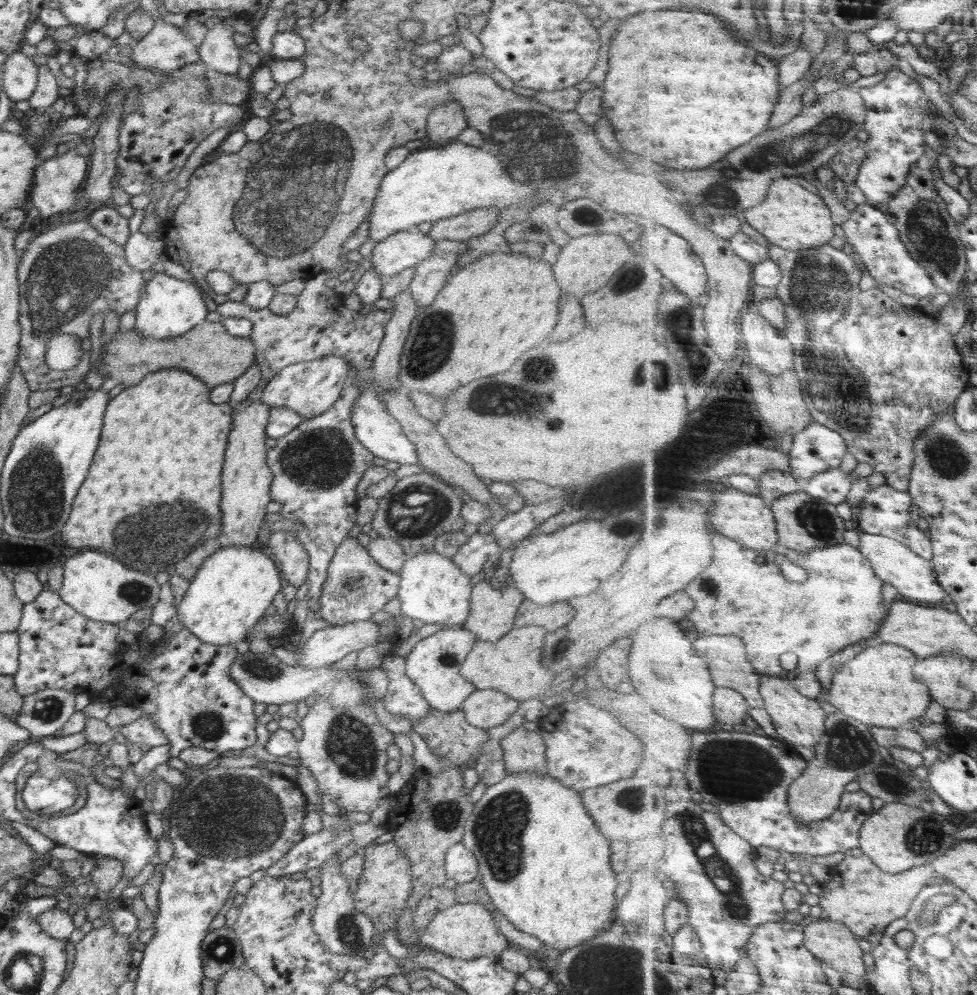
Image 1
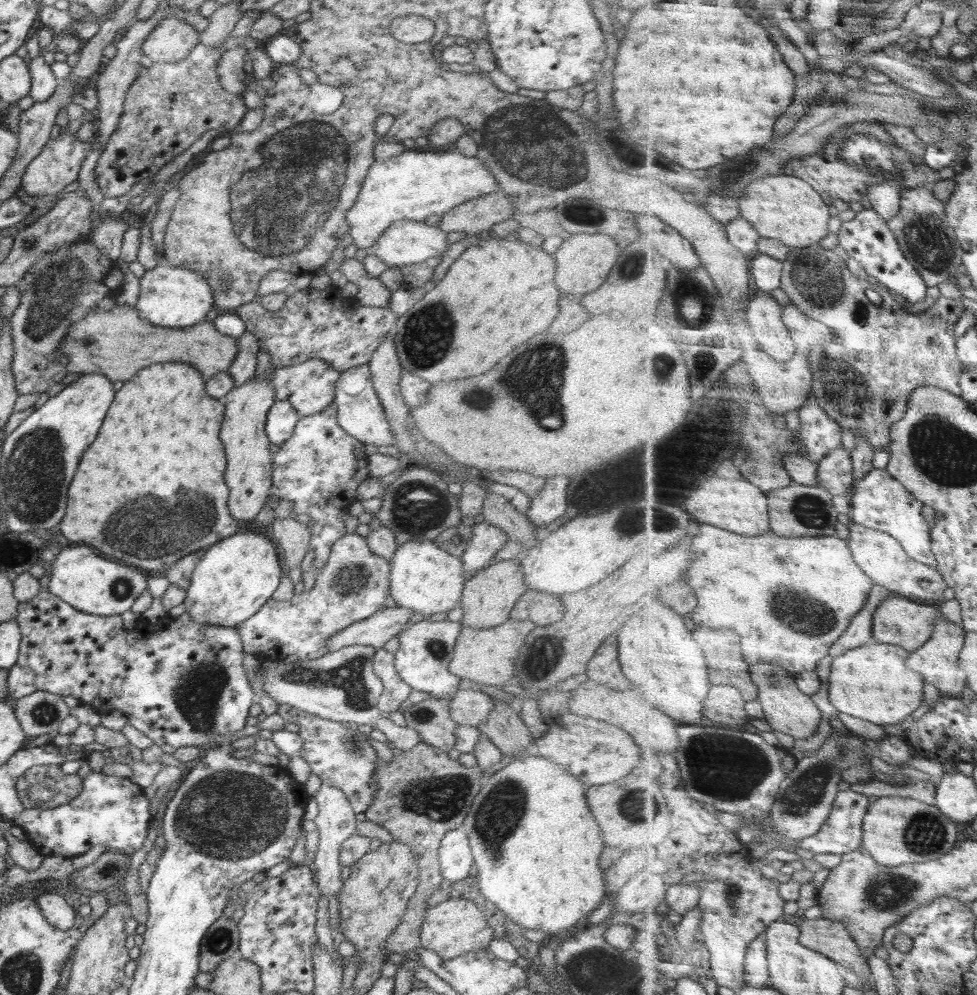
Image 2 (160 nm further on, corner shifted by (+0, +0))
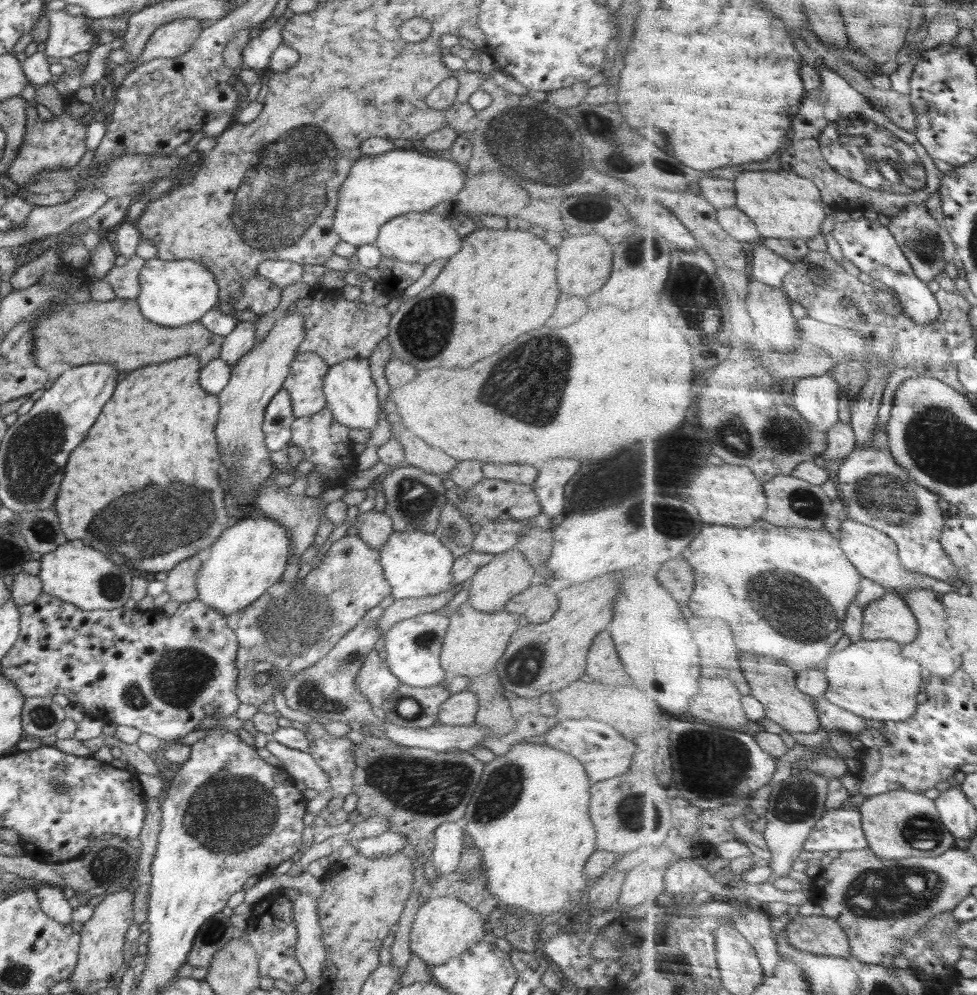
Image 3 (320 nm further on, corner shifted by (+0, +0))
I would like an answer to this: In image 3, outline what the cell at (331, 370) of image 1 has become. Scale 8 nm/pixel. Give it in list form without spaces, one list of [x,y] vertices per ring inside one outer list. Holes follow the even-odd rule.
[[[298,352],[290,363],[283,388],[290,395],[296,419],[313,416],[327,406],[323,393],[323,378],[328,369],[325,360],[316,353]]]

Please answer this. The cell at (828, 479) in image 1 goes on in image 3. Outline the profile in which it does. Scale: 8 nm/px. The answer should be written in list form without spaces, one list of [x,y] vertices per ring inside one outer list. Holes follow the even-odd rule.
[[[838,421],[834,428],[829,430],[829,447],[822,461],[841,461],[842,466],[845,460],[857,449],[859,442],[852,421]]]

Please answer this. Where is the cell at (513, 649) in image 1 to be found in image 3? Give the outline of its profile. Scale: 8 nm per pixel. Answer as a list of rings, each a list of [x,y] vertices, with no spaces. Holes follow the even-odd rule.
[[[469,601],[461,603],[456,610],[448,614],[448,609],[442,607],[437,610],[441,615],[447,616],[449,627],[443,638],[440,657],[441,667],[450,675],[477,677],[486,674],[495,668],[495,664],[501,660],[510,640],[510,636],[528,624],[524,616],[500,611],[499,613],[487,613],[476,610]]]

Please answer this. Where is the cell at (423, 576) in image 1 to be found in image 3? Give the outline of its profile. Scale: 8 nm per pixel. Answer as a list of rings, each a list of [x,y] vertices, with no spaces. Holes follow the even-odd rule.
[[[394,530],[379,552],[385,579],[391,586],[391,594],[395,599],[437,595],[454,587],[451,570],[455,557],[433,533]]]

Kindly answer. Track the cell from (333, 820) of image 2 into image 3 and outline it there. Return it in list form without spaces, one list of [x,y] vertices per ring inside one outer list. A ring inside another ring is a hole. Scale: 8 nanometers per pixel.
[[[273,738],[268,740],[265,748],[284,764],[283,770],[290,777],[294,778],[295,781],[302,780],[308,789],[316,790],[318,795],[331,787],[330,778],[314,762],[308,751],[289,748],[276,742]]]

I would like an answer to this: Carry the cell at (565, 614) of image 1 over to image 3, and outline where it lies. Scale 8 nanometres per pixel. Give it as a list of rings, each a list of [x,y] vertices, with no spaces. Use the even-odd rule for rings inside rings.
[[[546,584],[530,585],[505,604],[506,612],[526,616],[534,624],[550,620],[556,610],[558,610],[558,598]]]

